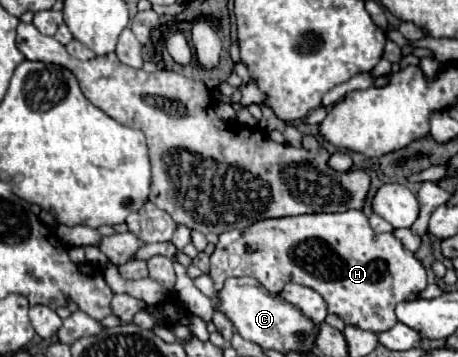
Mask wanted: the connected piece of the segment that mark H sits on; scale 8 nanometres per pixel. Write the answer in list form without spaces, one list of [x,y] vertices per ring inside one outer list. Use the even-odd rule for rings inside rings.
[[[361,210],[257,220],[243,230],[221,234],[215,252],[211,254],[211,278],[215,282],[215,290],[221,290],[223,282],[231,276],[251,276],[273,294],[279,294],[287,282],[309,286],[323,296],[329,314],[339,316],[347,326],[357,326],[369,332],[389,330],[397,322],[393,312],[395,306],[405,300],[417,300],[417,294],[427,286],[427,272],[423,264],[405,250],[391,232],[375,234]]]

